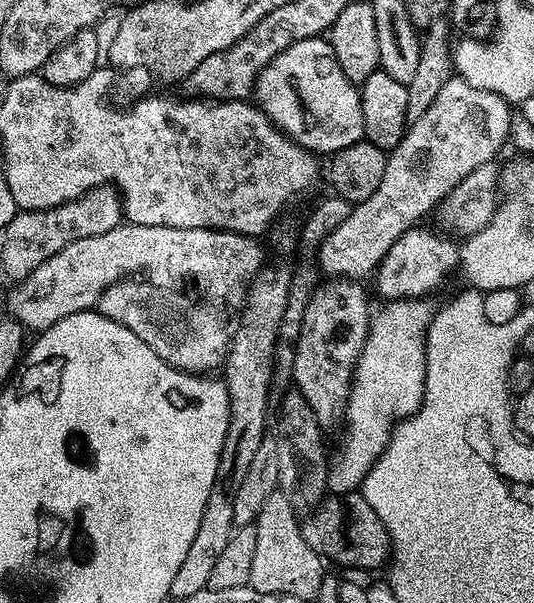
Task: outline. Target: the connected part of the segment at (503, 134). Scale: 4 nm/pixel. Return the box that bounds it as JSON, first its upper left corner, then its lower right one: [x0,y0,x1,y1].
[319,77,511,280]

